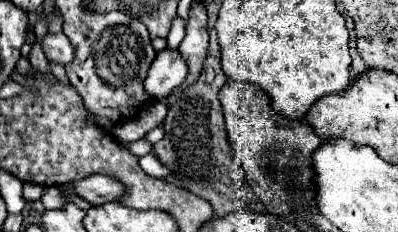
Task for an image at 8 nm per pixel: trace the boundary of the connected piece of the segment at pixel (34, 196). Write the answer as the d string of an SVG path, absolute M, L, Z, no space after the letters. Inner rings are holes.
M33 183L23 184L23 197L27 202L39 200L43 194L43 186Z

